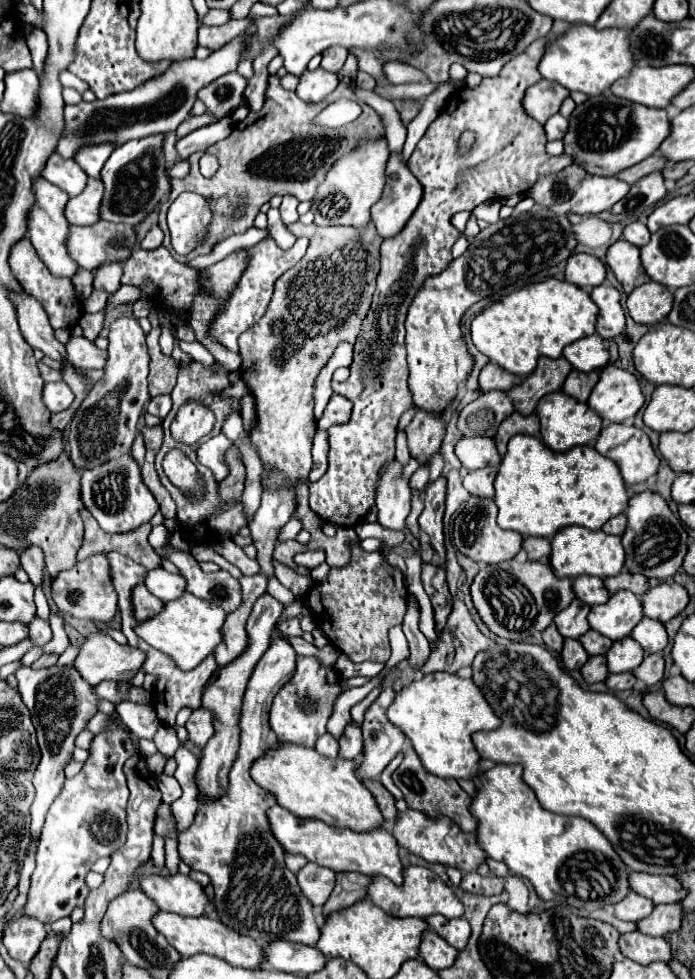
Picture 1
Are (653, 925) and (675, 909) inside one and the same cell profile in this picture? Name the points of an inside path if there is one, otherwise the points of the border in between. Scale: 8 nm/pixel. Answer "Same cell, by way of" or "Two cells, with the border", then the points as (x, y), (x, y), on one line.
Same cell, by way of (663, 917)

